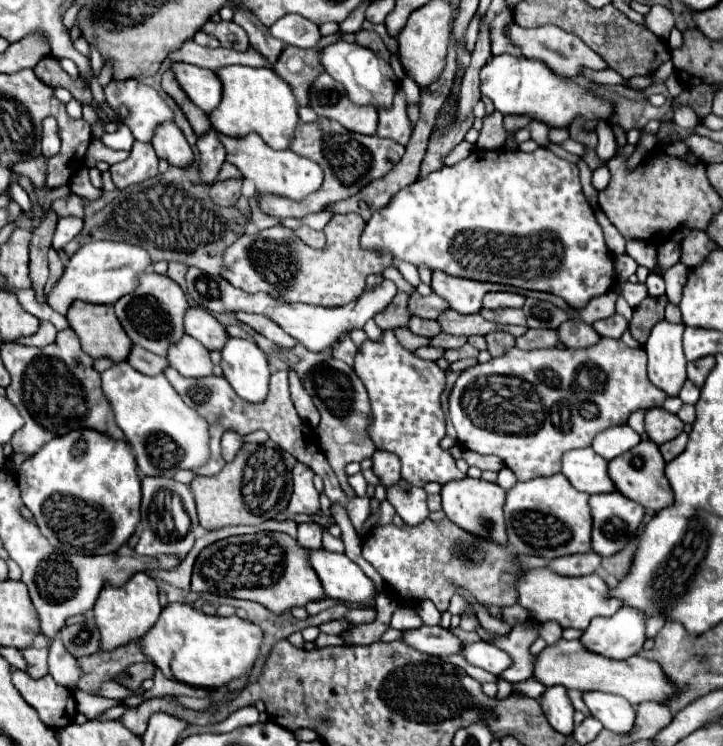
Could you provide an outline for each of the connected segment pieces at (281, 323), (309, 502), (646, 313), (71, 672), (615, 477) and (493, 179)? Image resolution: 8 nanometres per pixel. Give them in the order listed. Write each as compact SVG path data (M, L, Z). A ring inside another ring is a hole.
M382 281L380 285L366 289L356 301L352 301L350 305L344 307L316 307L316 305L308 305L308 303L278 303L274 309L266 311L264 315L270 317L278 327L282 327L290 337L294 337L298 343L302 343L306 349L320 353L328 347L332 347L340 335L348 333L354 327L364 327L364 323L368 319L372 319L376 313L384 311L394 295L398 293L394 281Z
M296 463L292 469L293 493L290 497L288 511L292 515L304 513L304 515L316 515L320 511L320 495L312 485L312 469L304 463Z
M666 295L662 297L646 297L636 309L634 317L630 321L630 333L638 343L646 343L646 337L650 335L650 329L664 319L664 307L666 307Z
M56 637L50 645L50 655L48 655L48 673L64 687L68 687L70 691L76 689L76 681L80 679L80 669L78 669L78 661L76 657L72 657L62 641Z
M640 441L636 447L632 447L624 455L608 463L608 475L614 481L614 487L618 493L622 493L624 497L630 497L632 501L638 501L646 509L660 511L664 507L670 507L674 501L672 487L664 475L664 465L666 463L660 455L658 445L654 445L654 441Z
M538 147L534 153L524 153L524 151L508 153L504 149L498 149L498 151L474 149L464 161L460 161L460 163L456 163L452 167L442 167L440 171L434 171L434 173L418 179L410 187L398 191L384 209L380 209L378 213L372 215L372 219L368 221L368 225L366 225L364 233L362 233L362 241L360 243L362 243L362 247L390 251L396 261L410 261L414 265L426 263L432 271L438 269L438 271L444 271L444 273L450 273L450 275L456 275L456 277L468 277L468 279L476 279L476 281L504 283L504 285L512 285L512 287L520 287L520 289L552 293L552 295L562 297L572 309L584 309L590 299L608 293L616 285L614 257L608 251L608 247L604 243L602 229L596 223L594 211L592 211L592 207L588 205L588 201L586 201L586 197L582 193L578 167L574 163L568 163L568 161L556 157L552 151L548 151L544 147Z

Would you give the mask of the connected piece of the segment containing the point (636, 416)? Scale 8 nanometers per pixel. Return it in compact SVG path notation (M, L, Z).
M638 409L638 411L634 411L632 415L630 415L630 419L628 419L628 425L636 431L636 433L644 433L644 409Z

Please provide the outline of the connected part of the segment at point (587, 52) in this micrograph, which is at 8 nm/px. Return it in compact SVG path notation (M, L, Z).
M513 21L508 25L506 35L522 49L524 57L544 61L554 73L564 75L564 77L576 77L576 75L582 73L582 69L602 71L602 69L608 67L606 61L602 61L602 57L598 57L588 45L584 45L584 41L580 41L572 33L566 33L566 31L558 29L556 25L546 25L546 27L538 27L538 29L525 29L516 25Z

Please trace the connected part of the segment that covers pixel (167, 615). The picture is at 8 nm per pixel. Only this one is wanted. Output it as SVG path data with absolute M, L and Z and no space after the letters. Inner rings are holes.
M170 603L162 609L156 625L140 639L144 655L168 677L194 687L220 689L230 681L246 677L262 647L264 633L258 625L232 617L212 617L184 603Z

